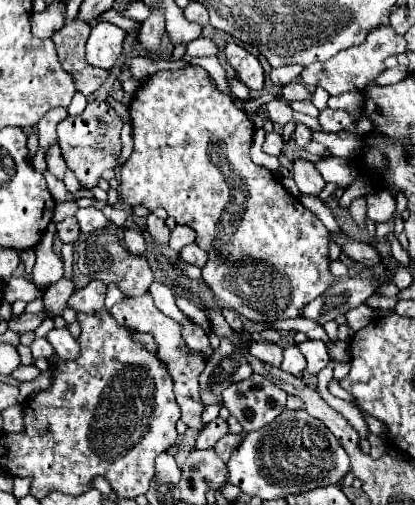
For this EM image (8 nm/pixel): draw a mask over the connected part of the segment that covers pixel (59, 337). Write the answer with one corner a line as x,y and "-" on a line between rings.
62,327
62,329
52,329
52,331
46,335
46,339
50,341
50,345
54,347
54,351
56,351
56,355
58,355
60,359
64,359
64,361
74,361
74,359
78,359
80,345
78,345
78,341
68,333
66,327

